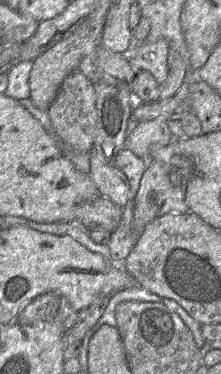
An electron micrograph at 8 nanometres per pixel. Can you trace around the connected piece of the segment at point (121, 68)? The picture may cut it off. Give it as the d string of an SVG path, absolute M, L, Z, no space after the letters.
M101 44L83 57L78 69L93 85L119 82L131 85L137 73L131 67L127 54L111 51Z

